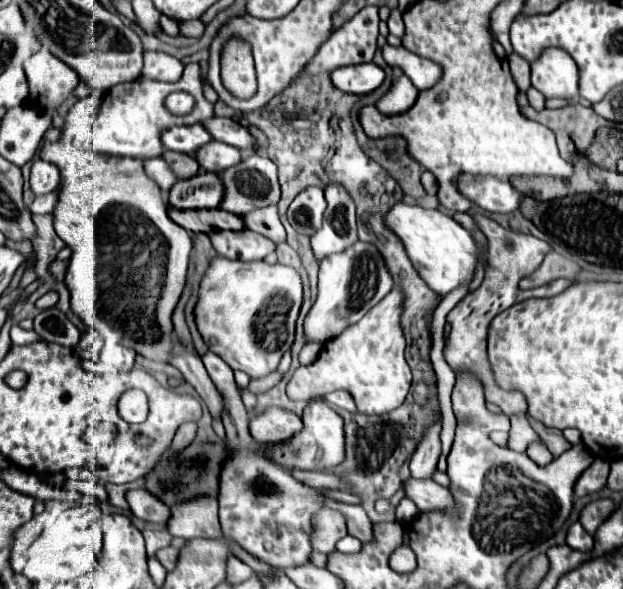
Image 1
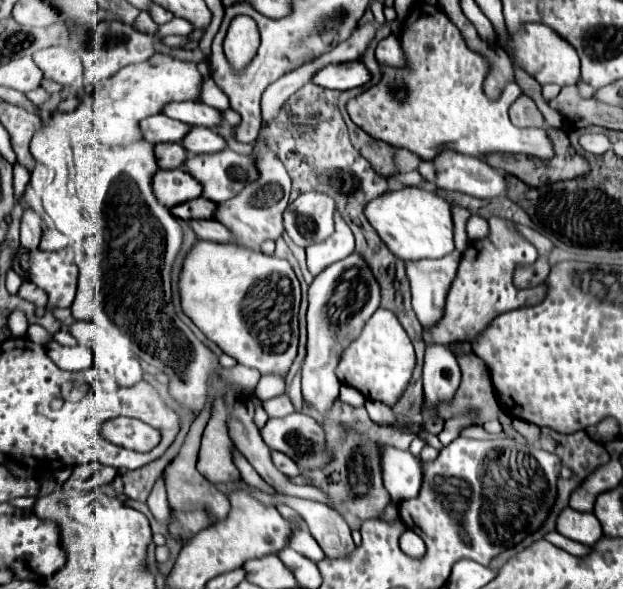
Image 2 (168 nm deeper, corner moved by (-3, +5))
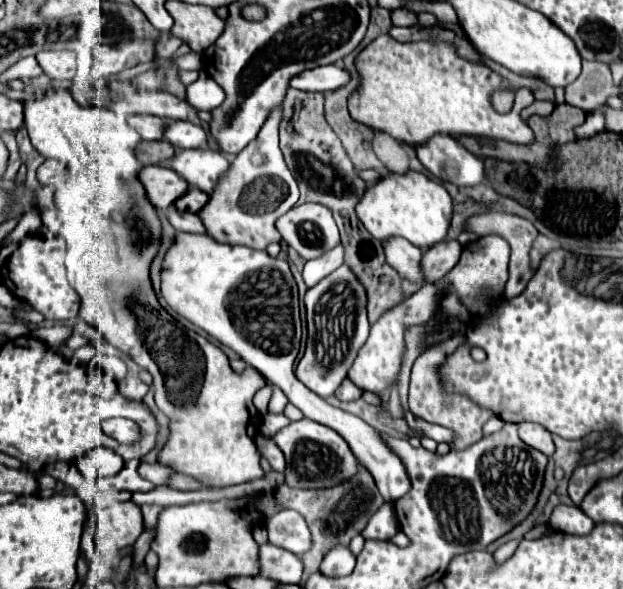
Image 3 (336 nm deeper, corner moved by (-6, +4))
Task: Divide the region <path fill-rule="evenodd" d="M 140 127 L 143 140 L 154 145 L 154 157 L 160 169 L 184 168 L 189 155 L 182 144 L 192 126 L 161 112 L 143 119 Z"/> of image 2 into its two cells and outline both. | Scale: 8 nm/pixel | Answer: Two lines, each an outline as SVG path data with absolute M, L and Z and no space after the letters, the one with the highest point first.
M162 112L143 119L140 122L140 127L143 140L147 140L154 146L169 142L183 144L187 133L192 128L182 121L166 117Z
M176 142L160 143L154 146L157 166L162 170L184 168L188 156L183 145Z

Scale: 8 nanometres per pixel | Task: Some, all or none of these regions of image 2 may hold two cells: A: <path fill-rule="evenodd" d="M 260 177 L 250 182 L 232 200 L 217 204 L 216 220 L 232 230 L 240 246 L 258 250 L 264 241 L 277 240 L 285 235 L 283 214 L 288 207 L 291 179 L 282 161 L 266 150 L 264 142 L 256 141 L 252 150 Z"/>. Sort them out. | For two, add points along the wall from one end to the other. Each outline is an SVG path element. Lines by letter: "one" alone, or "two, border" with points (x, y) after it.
A: one

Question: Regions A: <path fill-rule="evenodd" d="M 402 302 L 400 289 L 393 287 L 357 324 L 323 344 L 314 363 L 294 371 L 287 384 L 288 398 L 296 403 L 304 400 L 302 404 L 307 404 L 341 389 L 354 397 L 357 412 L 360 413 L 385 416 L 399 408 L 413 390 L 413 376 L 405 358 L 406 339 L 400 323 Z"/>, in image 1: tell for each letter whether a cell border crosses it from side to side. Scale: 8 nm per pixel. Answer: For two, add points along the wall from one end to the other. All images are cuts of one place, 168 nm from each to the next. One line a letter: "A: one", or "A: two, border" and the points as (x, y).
A: one

